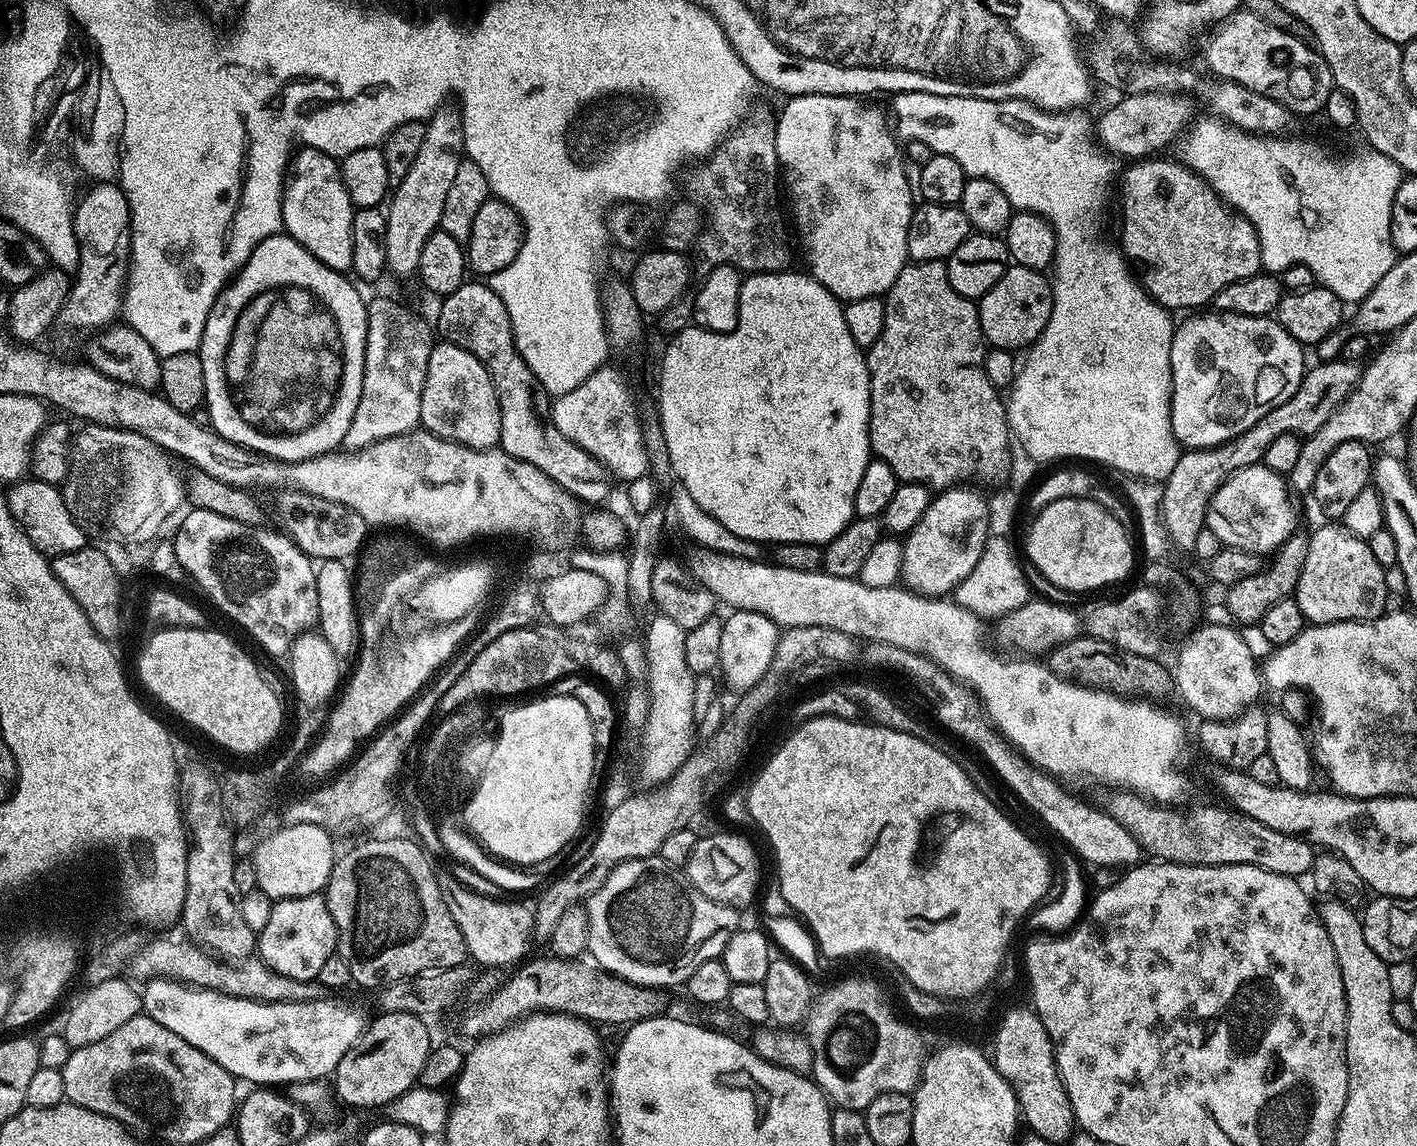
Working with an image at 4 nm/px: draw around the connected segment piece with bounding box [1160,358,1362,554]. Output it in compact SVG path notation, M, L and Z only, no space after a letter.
M1347 358L1339 359L1332 360L1329 364L1320 364L1317 368L1309 367L1295 394L1286 398L1286 402L1274 406L1270 414L1266 414L1266 418L1254 422L1250 430L1246 430L1235 440L1216 448L1181 451L1178 466L1170 470L1167 480L1162 484L1164 488L1160 516L1177 549L1181 548L1186 554L1192 552L1194 542L1198 539L1198 530L1206 526L1208 503L1212 501L1222 482L1230 479L1239 468L1261 463L1274 438L1289 434L1301 438L1312 436L1314 430L1318 430L1318 426L1322 426L1322 422L1326 422L1326 418L1330 418L1337 406L1356 389L1356 383L1360 381L1361 365Z

